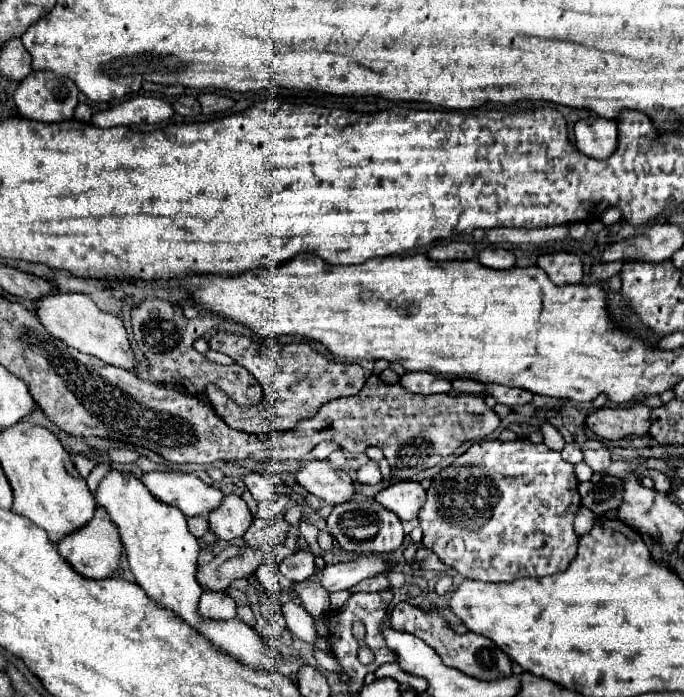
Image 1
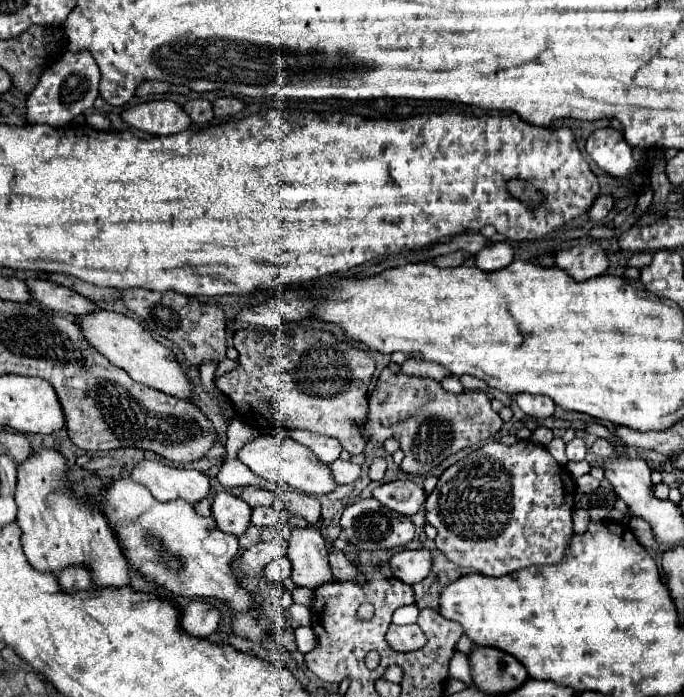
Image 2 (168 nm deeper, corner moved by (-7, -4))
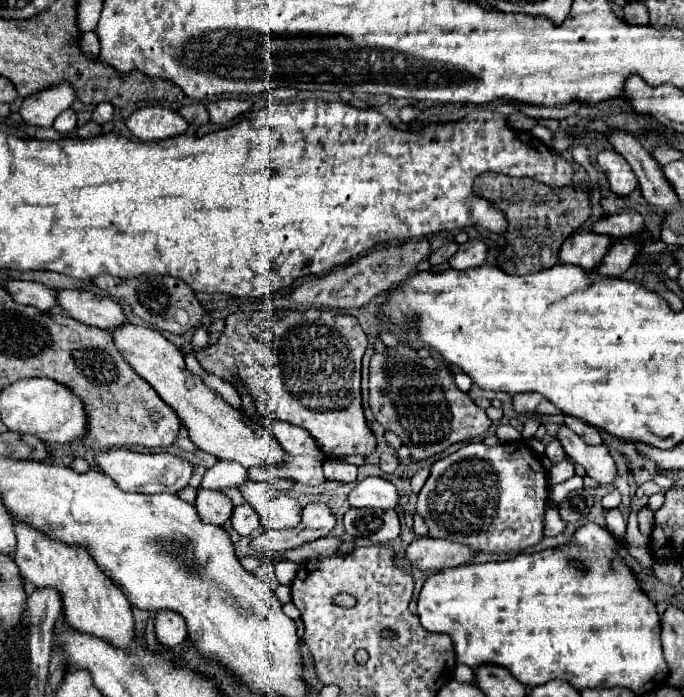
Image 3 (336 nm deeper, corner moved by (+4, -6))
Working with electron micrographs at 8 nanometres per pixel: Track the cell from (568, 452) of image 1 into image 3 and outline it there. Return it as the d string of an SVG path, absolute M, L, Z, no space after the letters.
M554 439L552 443L548 443L546 445L546 451L544 451L544 455L552 461L552 463L558 463L558 461L564 461L566 459L566 455L564 455L564 449L560 447L560 443Z

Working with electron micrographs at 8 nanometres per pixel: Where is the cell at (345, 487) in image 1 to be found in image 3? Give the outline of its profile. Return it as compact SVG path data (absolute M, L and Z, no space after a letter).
M128 323L112 329L112 337L116 339L116 347L120 347L132 369L136 369L138 375L142 375L154 387L154 391L158 391L158 395L176 411L182 425L188 429L190 441L198 449L216 455L218 459L236 461L246 469L282 459L284 449L276 441L274 433L260 423L254 423L238 409L230 407L216 391L204 385L202 377L190 373L186 369L182 351L160 331Z

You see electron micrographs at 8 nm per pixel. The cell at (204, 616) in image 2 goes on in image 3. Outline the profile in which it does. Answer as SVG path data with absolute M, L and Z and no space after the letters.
M160 611L156 613L156 639L162 647L172 649L174 645L186 639L186 623L174 611Z

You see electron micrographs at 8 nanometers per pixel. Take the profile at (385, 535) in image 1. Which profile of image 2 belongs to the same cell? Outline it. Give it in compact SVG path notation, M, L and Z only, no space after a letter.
M373 497L371 499L361 499L353 505L349 505L341 515L341 529L343 529L349 545L357 551L377 551L377 549L405 547L415 535L415 525L405 515L399 515L399 513L379 505L379 501L375 501Z

